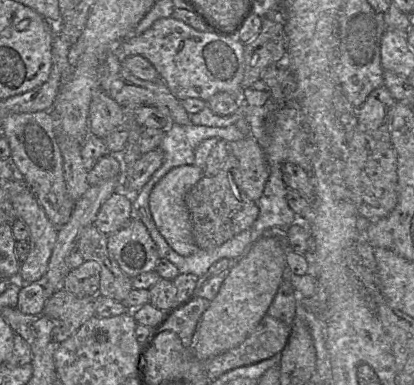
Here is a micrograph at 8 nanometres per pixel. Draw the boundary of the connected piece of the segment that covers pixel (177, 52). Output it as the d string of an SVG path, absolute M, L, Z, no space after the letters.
M171 16L156 20L140 35L130 35L115 47L114 52L119 59L139 55L148 60L179 100L198 98L207 102L214 94L225 91L241 103L244 43L237 38L220 36L210 31L200 32Z

